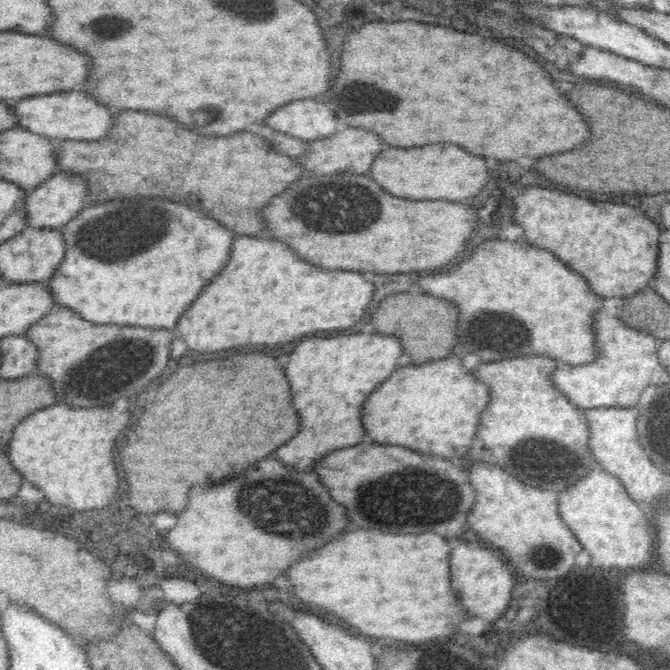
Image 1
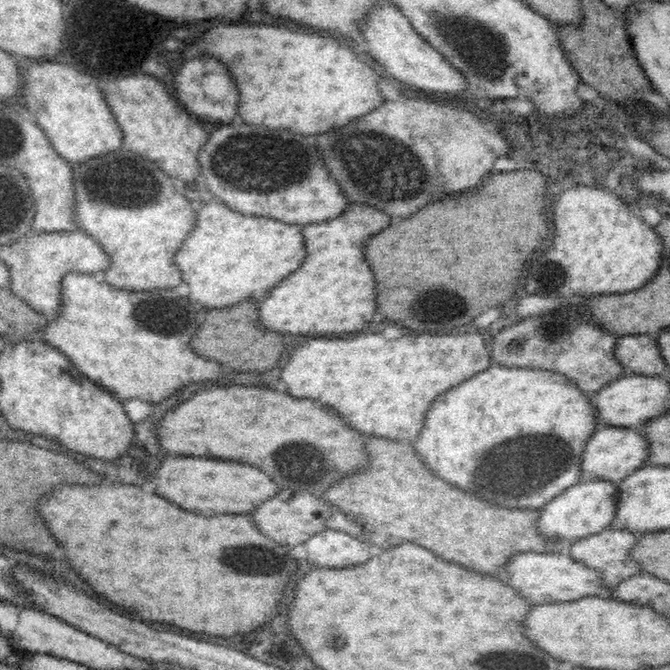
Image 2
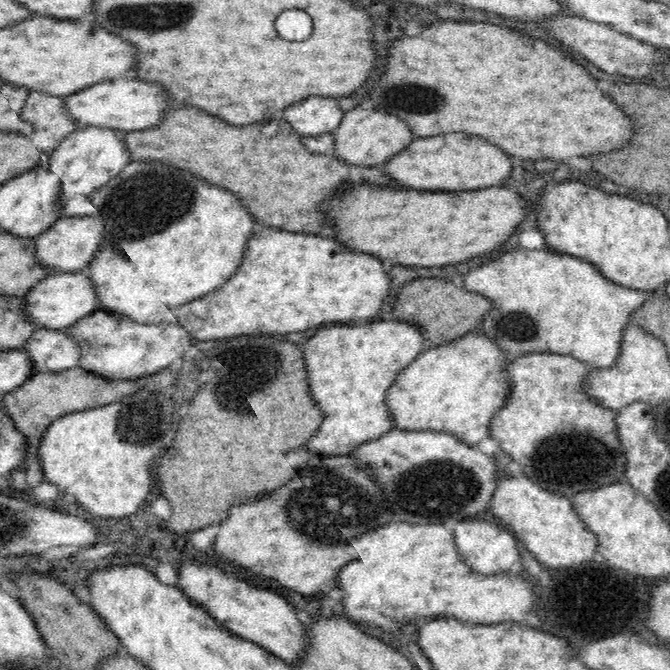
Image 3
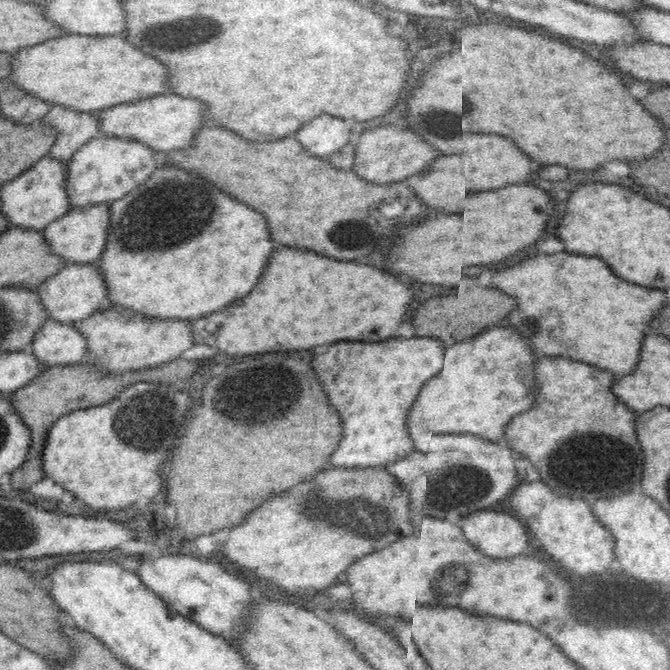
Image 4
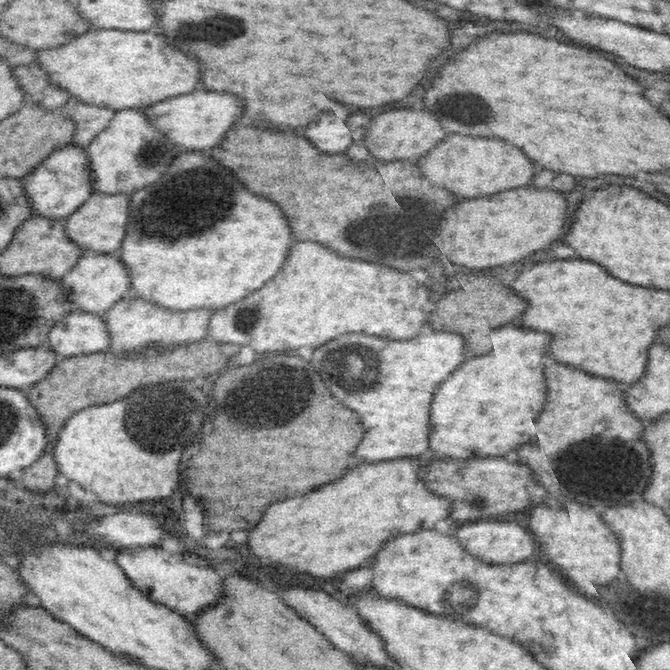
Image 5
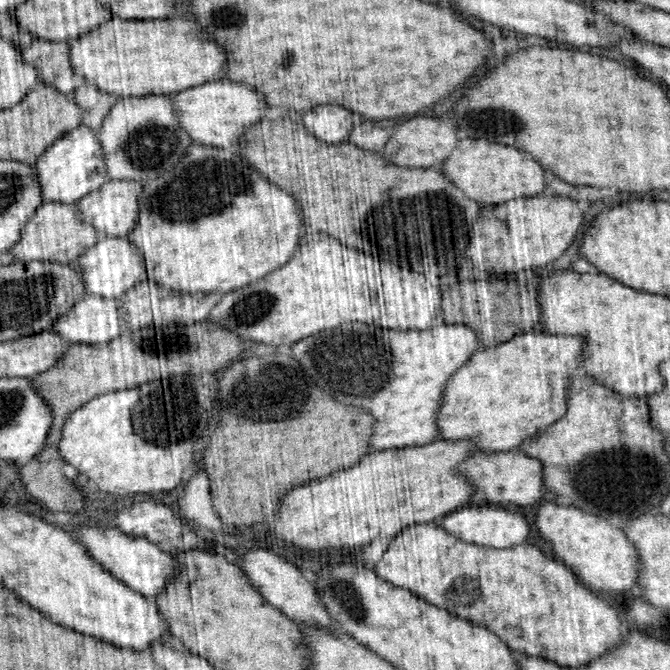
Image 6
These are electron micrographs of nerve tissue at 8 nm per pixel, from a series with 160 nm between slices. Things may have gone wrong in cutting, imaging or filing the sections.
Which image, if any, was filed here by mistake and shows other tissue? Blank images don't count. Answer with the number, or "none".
none

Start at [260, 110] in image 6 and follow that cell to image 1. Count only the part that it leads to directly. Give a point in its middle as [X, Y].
[71, 116]

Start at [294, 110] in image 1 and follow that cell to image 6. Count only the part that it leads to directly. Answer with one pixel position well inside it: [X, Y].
[332, 124]

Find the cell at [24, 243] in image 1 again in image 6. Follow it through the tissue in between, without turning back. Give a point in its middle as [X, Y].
[114, 210]

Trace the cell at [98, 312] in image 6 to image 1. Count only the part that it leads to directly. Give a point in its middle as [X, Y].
[20, 356]

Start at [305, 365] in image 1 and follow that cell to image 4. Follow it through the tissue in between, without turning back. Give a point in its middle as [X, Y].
[372, 385]

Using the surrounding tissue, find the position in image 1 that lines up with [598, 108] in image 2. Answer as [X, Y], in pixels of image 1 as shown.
[97, 588]

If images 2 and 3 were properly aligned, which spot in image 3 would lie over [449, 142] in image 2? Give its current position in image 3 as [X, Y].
[248, 548]

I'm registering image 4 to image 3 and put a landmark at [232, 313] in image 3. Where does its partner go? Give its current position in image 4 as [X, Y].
[237, 332]

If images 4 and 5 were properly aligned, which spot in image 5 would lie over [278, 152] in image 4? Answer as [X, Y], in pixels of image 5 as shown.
[283, 149]

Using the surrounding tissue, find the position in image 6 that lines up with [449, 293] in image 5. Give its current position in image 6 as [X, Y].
[445, 286]

